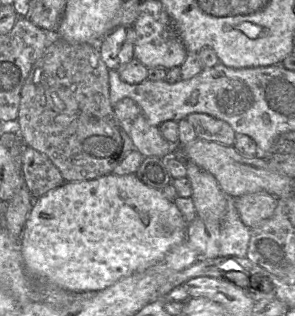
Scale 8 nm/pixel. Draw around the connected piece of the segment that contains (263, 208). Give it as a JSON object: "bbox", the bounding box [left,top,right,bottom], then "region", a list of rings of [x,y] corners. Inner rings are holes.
{"bbox":[234,192,278,229],"region":[[[256,192],[236,197],[234,203],[242,222],[251,229],[273,215],[278,199],[267,192]]]}

